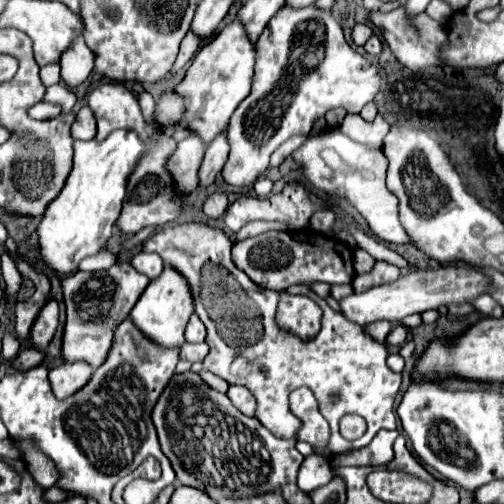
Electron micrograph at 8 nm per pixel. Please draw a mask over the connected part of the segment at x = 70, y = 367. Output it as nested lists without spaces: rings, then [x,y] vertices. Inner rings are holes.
[[[64,363],[50,371],[50,383],[56,399],[68,399],[68,395],[74,395],[88,383],[92,377],[92,367],[88,363]]]

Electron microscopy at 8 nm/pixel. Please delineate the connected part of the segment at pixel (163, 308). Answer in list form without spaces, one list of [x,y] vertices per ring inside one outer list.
[[[166,265],[162,275],[148,283],[146,291],[134,305],[130,317],[140,327],[140,331],[158,345],[180,347],[184,343],[184,327],[192,313],[194,313],[194,303],[192,303],[192,291],[188,291],[188,281],[184,279],[184,275],[180,275],[180,271]]]

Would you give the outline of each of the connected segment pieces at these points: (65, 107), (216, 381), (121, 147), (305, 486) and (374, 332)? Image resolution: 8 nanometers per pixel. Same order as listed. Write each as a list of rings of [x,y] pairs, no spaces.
[[[60,81],[60,83],[56,83],[56,85],[52,85],[52,87],[46,89],[46,95],[44,95],[42,101],[58,105],[62,109],[62,113],[66,115],[66,113],[72,113],[74,103],[76,103],[76,95]]]
[[[200,371],[200,377],[204,379],[204,383],[208,383],[208,387],[212,387],[212,389],[216,389],[216,391],[220,391],[220,393],[226,393],[228,391],[228,383],[224,381],[224,379],[220,379],[220,377],[216,377],[216,375],[212,375],[210,371]]]
[[[118,129],[104,143],[74,141],[74,167],[60,195],[48,203],[48,211],[38,223],[38,245],[46,267],[60,281],[78,269],[84,257],[100,253],[112,237],[112,227],[120,215],[126,195],[128,175],[148,151],[134,131]]]
[[[308,455],[298,471],[298,487],[306,493],[326,485],[332,479],[332,467],[330,461],[322,455]]]
[[[376,321],[376,323],[368,323],[368,325],[364,325],[364,327],[368,327],[368,333],[374,337],[374,339],[380,339],[382,343],[386,341],[386,335],[392,331],[392,323],[390,321]]]

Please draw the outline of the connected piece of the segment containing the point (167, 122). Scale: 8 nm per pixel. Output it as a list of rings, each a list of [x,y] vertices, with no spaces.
[[[174,91],[160,95],[156,103],[156,121],[164,129],[176,127],[182,119],[182,113],[184,113],[184,99],[180,95],[176,95]]]

